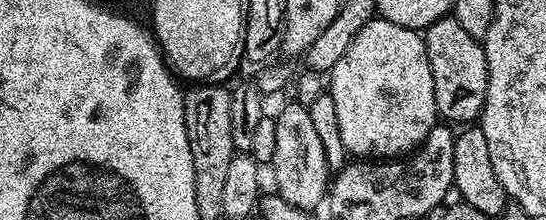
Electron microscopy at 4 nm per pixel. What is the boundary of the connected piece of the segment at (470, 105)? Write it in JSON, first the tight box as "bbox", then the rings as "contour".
{"bbox":[423,17,487,125],"contour":[[[452,17],[435,21],[423,32],[431,77],[435,77],[437,114],[446,124],[469,125],[480,120],[487,97],[487,57],[482,40],[471,37],[463,25]]]}

